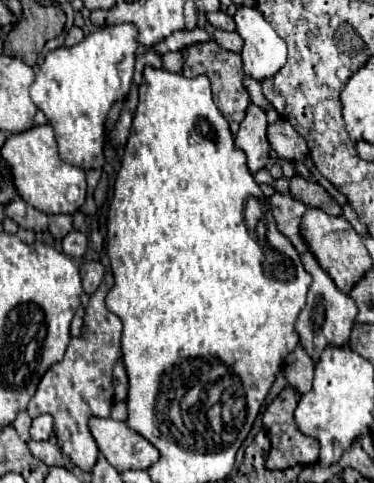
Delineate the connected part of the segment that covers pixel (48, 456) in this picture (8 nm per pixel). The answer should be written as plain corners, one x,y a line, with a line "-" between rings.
27,441
27,447
29,451
33,453
33,457
41,459
45,465
57,465
57,467
65,467
65,459
59,451
57,445
53,445
51,441

